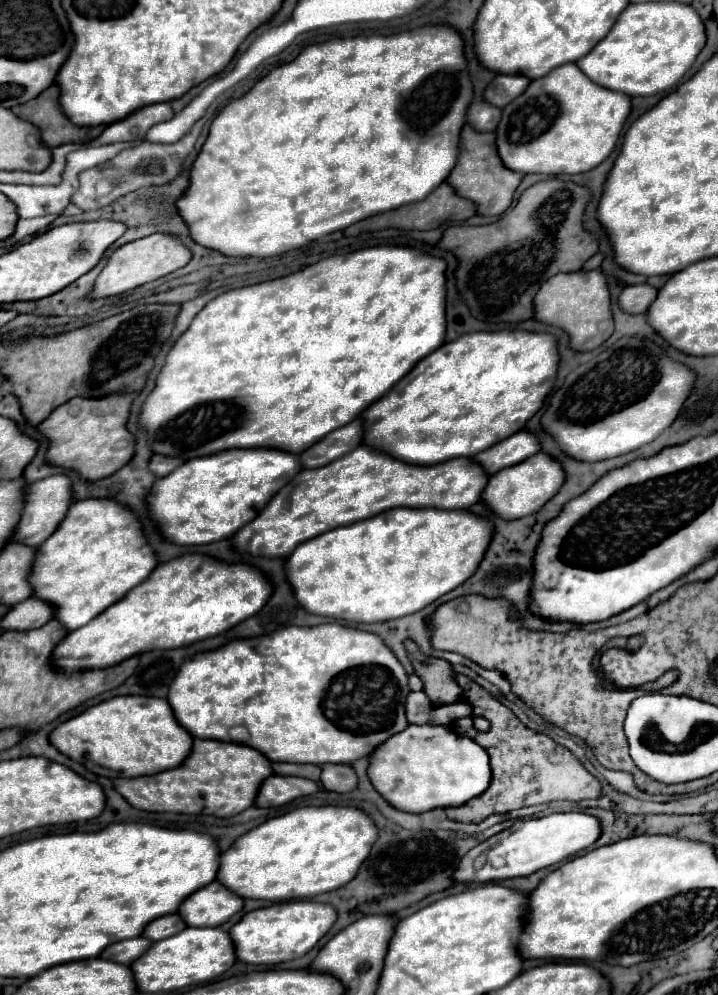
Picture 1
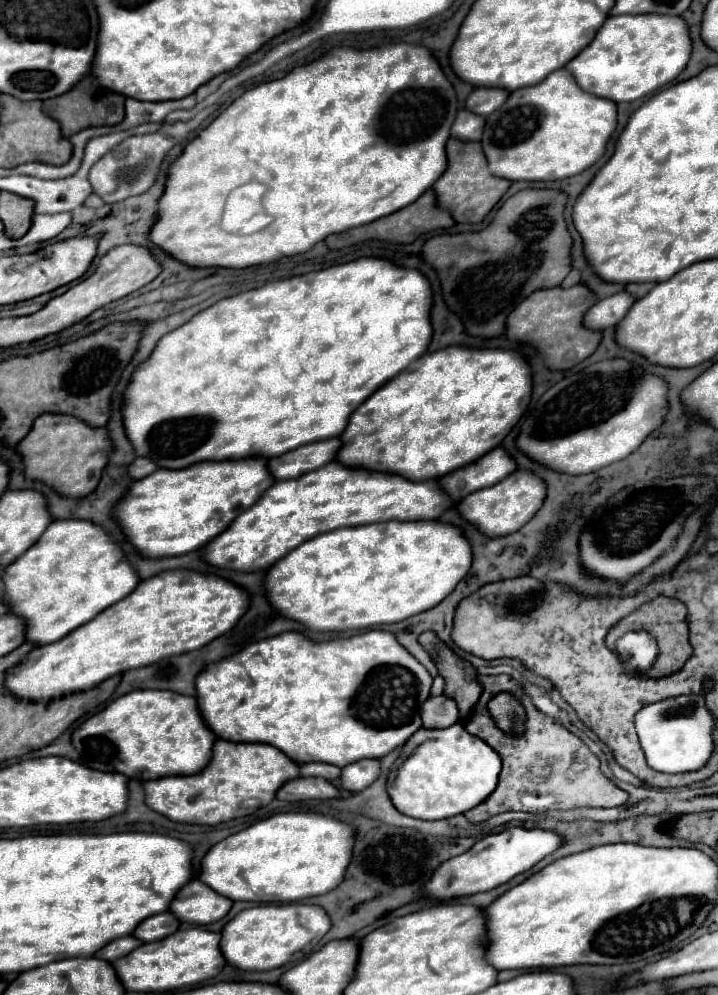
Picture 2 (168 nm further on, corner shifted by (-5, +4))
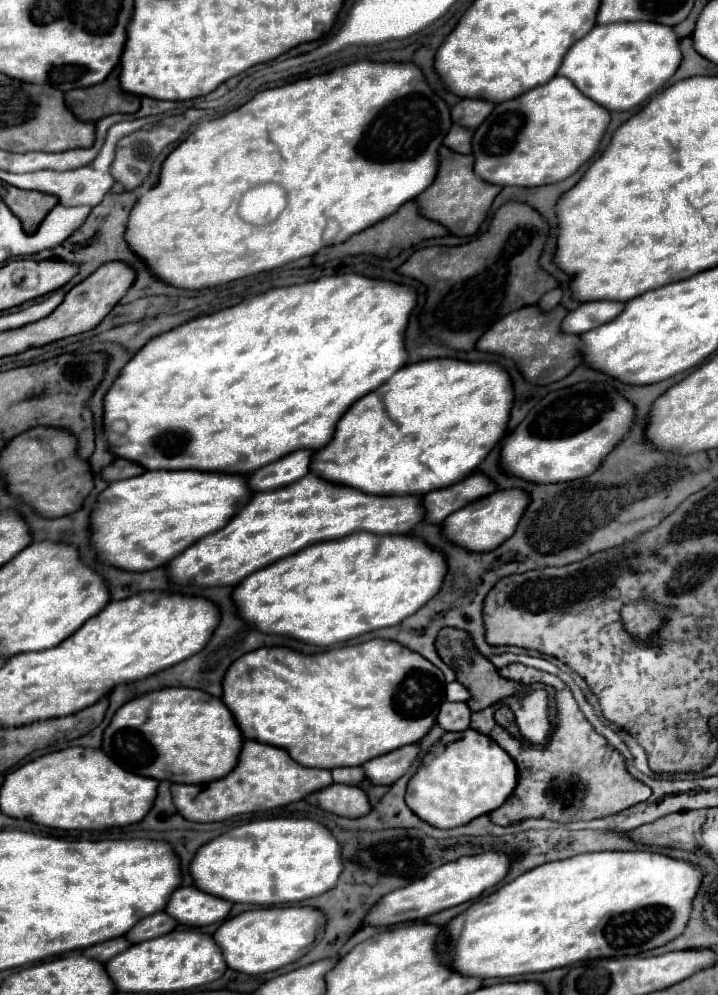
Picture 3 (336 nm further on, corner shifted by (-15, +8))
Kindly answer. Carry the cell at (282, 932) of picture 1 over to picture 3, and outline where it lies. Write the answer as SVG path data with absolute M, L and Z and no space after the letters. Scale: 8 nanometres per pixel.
M263 907L245 911L225 921L215 931L215 943L223 949L227 967L247 975L261 975L297 961L325 925L325 915L311 907Z

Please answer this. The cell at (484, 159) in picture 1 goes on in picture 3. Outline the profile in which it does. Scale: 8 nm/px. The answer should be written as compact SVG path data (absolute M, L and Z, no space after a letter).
M441 147L437 177L431 187L427 187L419 197L415 197L415 201L417 201L419 213L425 219L441 223L443 227L447 227L447 231L451 235L465 237L465 235L477 233L479 225L483 223L483 219L499 191L501 191L501 187L489 185L473 173L473 157L471 155L459 155L459 153L449 151L447 147Z

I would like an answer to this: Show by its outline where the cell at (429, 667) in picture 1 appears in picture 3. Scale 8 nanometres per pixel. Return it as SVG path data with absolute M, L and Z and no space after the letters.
M445 627L439 631L437 635L437 651L441 655L441 659L455 671L457 675L457 681L461 685L465 685L469 691L471 691L471 701L469 701L469 707L471 711L481 711L505 697L511 697L511 695L519 695L523 693L525 687L521 687L519 683L515 681L509 681L509 679L503 679L499 675L499 671L493 667L491 661L487 661L485 657L481 657L475 647L471 645L469 641L469 633L461 631L461 629L455 629L455 627Z

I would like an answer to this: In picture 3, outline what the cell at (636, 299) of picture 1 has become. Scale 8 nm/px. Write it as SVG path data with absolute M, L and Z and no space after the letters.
M617 301L583 303L577 309L567 313L567 317L561 323L561 331L569 333L569 335L581 335L599 325L609 323L621 311L623 311L623 303L617 303Z

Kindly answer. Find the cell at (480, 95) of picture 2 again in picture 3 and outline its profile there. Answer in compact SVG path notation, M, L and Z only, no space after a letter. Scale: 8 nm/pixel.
M461 99L457 105L451 107L451 119L453 123L465 129L475 129L491 111L493 111L493 103L489 101Z

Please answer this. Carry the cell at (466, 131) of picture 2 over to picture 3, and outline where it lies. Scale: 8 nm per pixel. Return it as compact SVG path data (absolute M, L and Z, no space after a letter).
M453 125L453 127L449 129L443 145L449 147L451 151L455 151L455 153L467 155L467 153L471 153L471 137L473 137L473 131L471 131L471 129Z

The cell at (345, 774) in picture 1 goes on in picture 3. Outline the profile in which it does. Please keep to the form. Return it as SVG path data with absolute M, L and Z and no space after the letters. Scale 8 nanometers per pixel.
M411 743L407 747L395 749L387 755L381 755L381 757L367 761L363 765L363 769L375 785L393 785L411 767L411 763L419 755L419 751L421 751L421 745Z

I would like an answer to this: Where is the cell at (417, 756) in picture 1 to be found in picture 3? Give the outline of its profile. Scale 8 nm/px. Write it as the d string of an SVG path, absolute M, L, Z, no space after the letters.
M473 729L459 733L459 737L457 733L447 733L443 741L451 743L441 753L427 755L409 781L405 801L409 809L429 825L453 829L503 805L517 785L517 765L491 737Z

